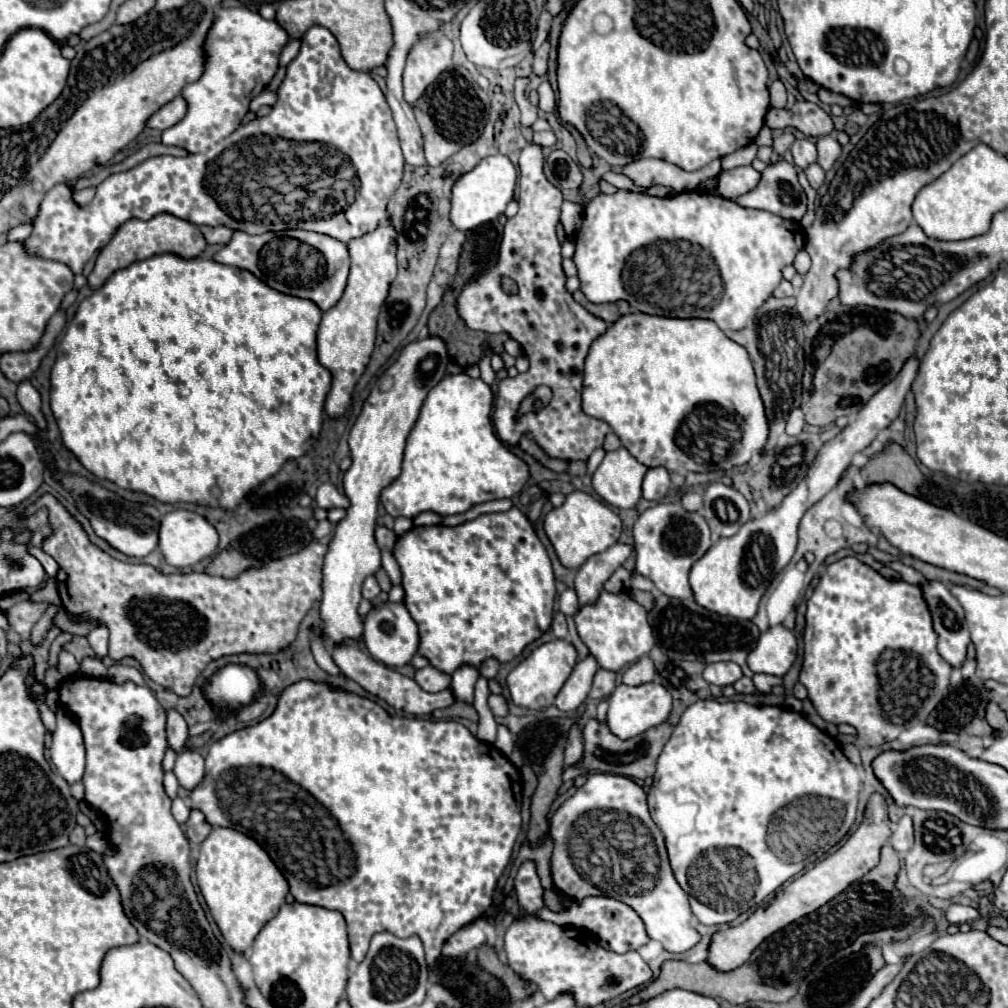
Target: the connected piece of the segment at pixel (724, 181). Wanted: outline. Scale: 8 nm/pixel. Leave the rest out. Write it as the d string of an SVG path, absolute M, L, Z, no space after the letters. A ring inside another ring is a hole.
M735 167L729 171L721 171L717 175L717 185L713 189L705 189L705 193L719 199L737 199L739 195L751 191L759 181L759 171L749 167Z

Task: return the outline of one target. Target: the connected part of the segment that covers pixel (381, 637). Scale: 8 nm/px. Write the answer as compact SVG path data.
M383 603L379 607L373 607L365 617L365 629L363 629L365 645L371 653L371 657L383 665L389 667L403 667L411 661L411 657L417 653L419 647L419 635L417 625L411 619L407 607L403 603Z

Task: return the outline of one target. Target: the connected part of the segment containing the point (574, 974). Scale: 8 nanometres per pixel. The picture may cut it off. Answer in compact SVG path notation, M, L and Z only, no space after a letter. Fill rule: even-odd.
M531 861L519 867L515 875L515 891L519 909L529 915L521 921L513 921L505 933L507 963L523 979L535 981L547 1001L555 999L555 995L559 993L573 993L577 1007L593 1007L651 979L653 973L637 951L629 951L623 955L611 953L599 947L590 933L586 935L578 929L565 929L555 923L535 919L535 911L543 907L543 887Z

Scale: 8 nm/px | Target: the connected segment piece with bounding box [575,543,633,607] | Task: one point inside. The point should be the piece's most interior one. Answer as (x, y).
(596, 570)

